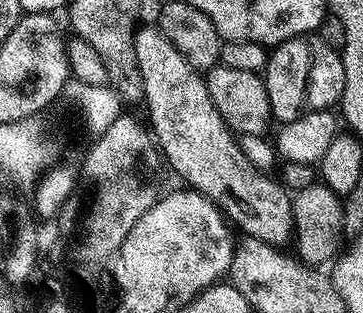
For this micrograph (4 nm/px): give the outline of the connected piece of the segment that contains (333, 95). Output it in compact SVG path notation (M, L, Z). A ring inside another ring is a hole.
M318 36L290 38L270 51L265 81L271 117L276 123L292 122L309 112L332 109L342 99L345 88L342 53Z

